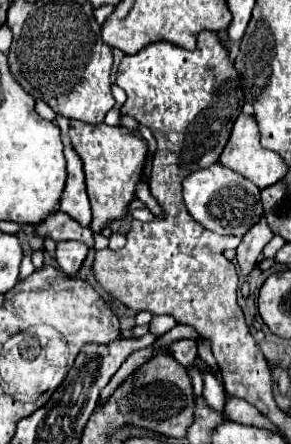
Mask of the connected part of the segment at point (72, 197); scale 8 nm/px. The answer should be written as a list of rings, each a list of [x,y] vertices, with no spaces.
[[[65,143],[65,159],[67,159],[67,187],[61,197],[61,211],[75,219],[79,225],[89,227],[91,223],[91,207],[85,191],[85,173],[83,161],[73,151],[71,143]]]

